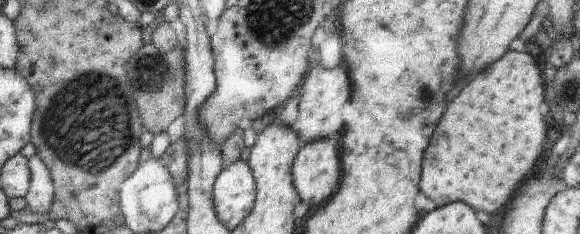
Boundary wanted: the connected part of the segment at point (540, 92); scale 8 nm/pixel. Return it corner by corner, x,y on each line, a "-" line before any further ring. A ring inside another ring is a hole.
507,51
499,60
478,72
461,90
461,94
447,106
447,112
435,128
423,156
419,188
429,200
433,200
438,207
461,201
475,212
483,210
490,215
501,208
505,210
517,186
532,174
533,166
543,150
543,138
547,134
543,120
546,84
541,75
529,53

